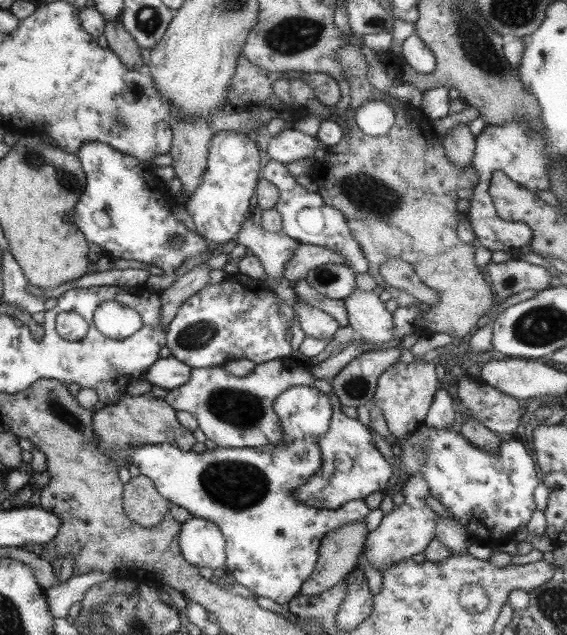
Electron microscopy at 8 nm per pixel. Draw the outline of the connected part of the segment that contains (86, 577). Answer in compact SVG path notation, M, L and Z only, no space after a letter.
M90 571L83 575L70 576L61 584L53 584L47 589L46 604L54 618L64 618L67 611L75 601L80 601L83 592L93 584L104 582L107 578L113 578L111 573L103 573L101 571Z

